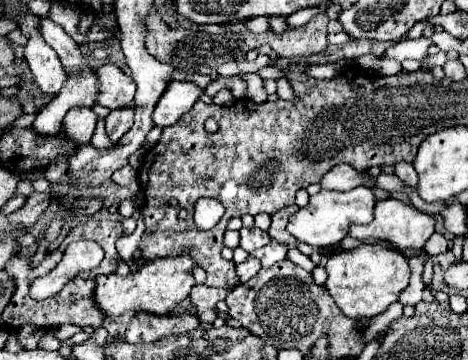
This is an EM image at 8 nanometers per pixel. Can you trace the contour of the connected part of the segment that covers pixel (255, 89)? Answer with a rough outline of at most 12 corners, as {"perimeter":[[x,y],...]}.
{"perimeter":[[239,74],[247,82],[247,98],[265,102],[267,92],[257,74]]}

